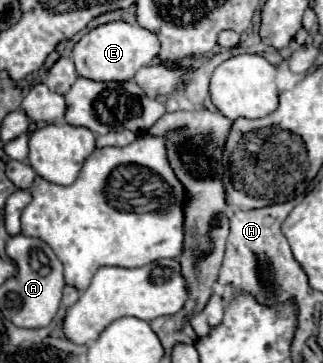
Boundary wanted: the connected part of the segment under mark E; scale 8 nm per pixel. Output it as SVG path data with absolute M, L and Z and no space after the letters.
M124 20L118 22L106 22L84 34L72 48L72 60L76 64L78 76L90 78L90 80L118 80L126 82L136 76L136 72L150 64L160 52L160 40L154 32L138 26L128 24Z

